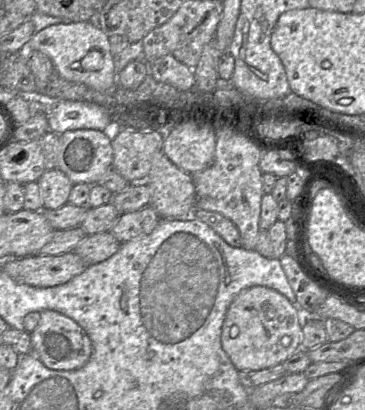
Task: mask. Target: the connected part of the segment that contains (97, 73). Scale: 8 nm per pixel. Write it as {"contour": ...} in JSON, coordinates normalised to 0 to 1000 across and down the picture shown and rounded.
{"contour":[[[244,51],[137,61],[90,85],[71,124],[123,132],[142,149],[153,183],[178,195],[233,205],[271,229],[310,234],[318,220],[323,202],[299,90]]]}

